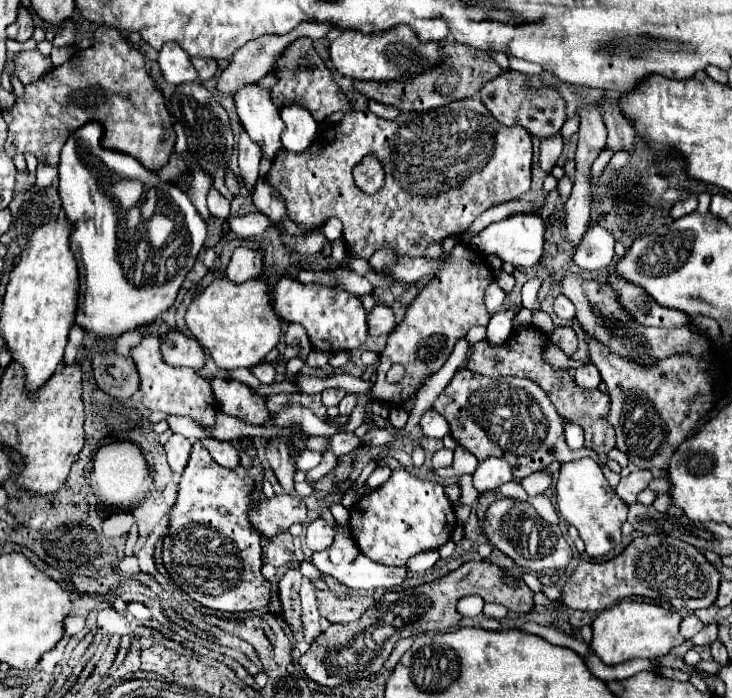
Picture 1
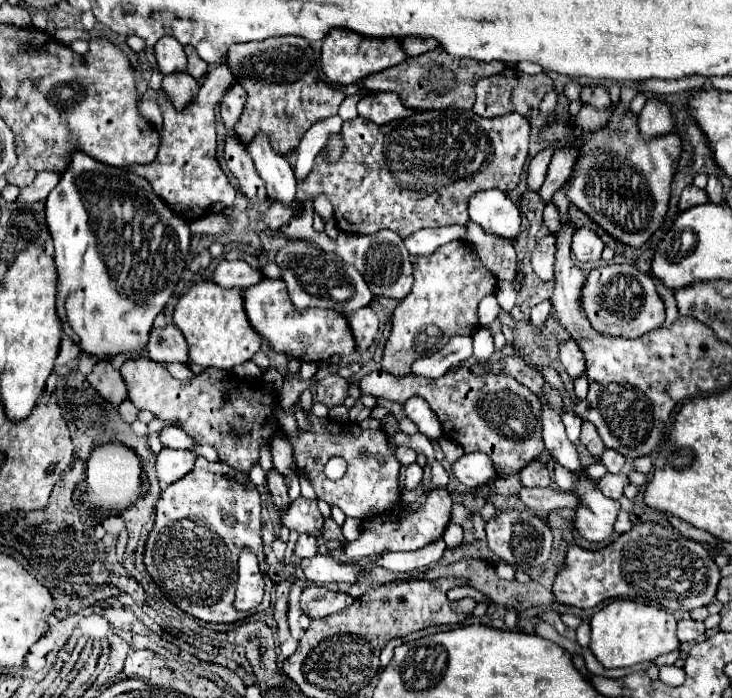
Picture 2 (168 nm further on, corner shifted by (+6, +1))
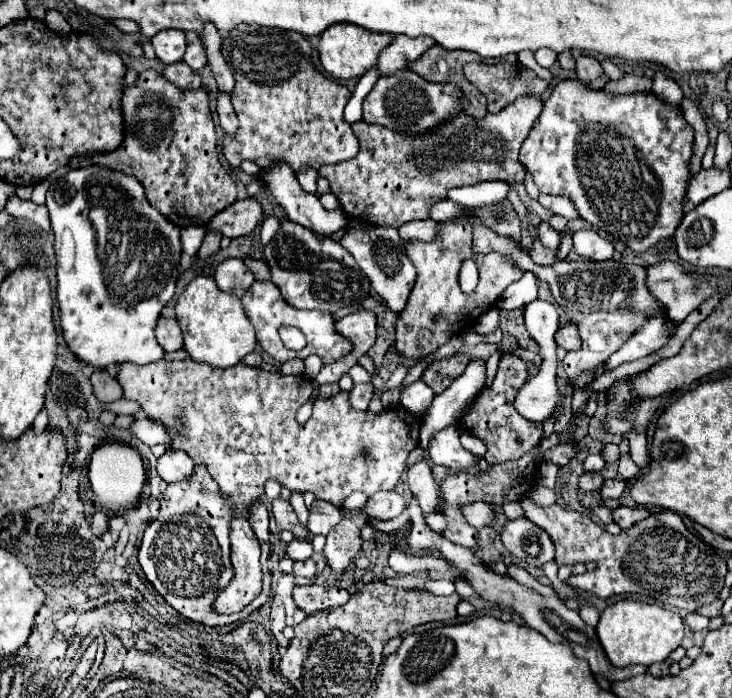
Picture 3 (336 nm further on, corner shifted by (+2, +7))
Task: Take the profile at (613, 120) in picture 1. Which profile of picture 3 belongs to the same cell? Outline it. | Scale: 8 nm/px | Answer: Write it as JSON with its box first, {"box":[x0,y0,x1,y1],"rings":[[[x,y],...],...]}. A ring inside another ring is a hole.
{"box":[577,57,603,83],"rings":[[[579,57],[577,59],[577,79],[581,83],[591,83],[603,75],[603,67],[597,59],[593,57]]]}

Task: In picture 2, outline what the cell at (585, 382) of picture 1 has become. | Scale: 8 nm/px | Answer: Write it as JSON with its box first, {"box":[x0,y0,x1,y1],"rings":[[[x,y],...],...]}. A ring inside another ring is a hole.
{"box":[559,339,585,379],"rings":[[[573,339],[563,341],[559,345],[559,359],[571,379],[585,373],[585,359],[581,355],[581,347],[577,345],[577,341],[573,341]]]}

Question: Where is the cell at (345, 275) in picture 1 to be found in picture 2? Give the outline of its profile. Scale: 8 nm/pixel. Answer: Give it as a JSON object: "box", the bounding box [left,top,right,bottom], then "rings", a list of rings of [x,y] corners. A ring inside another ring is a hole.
{"box":[275,239,373,315],"rings":[[[289,239],[277,253],[275,263],[281,267],[281,279],[287,285],[287,293],[297,309],[309,309],[309,307],[325,307],[335,309],[341,315],[349,315],[361,307],[367,307],[373,299],[373,293],[369,291],[365,279],[361,273],[351,265],[341,261],[335,253],[325,253],[309,241],[303,239]]]}

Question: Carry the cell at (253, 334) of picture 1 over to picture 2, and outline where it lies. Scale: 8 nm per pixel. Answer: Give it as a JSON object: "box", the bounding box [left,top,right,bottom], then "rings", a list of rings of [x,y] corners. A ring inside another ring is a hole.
{"box":[173,281,261,371],"rings":[[[213,281],[195,283],[177,303],[173,321],[187,339],[189,361],[231,371],[235,365],[249,361],[261,349],[261,337],[253,331],[243,309],[243,291],[223,289]]]}

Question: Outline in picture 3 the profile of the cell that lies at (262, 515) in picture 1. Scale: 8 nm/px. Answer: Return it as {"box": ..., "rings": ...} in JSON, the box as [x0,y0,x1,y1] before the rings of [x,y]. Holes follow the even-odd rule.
{"box":[305,501,341,535],"rings":[[[315,501],[309,507],[309,521],[305,527],[309,535],[327,535],[339,521],[341,521],[341,511],[337,507],[333,507],[331,503]]]}

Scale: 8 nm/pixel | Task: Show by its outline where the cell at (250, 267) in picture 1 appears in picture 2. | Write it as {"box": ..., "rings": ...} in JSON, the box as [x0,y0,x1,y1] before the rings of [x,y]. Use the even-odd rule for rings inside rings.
{"box":[213,261,261,289],"rings":[[[221,261],[213,273],[213,283],[223,289],[247,289],[261,281],[261,271],[249,267],[245,261]]]}

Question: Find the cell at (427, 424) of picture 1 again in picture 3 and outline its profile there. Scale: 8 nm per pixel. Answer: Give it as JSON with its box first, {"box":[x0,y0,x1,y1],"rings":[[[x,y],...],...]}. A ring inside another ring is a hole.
{"box":[399,381,435,415],"rings":[[[415,381],[401,391],[399,405],[405,407],[413,415],[425,415],[427,409],[431,407],[433,397],[435,397],[435,393],[429,385],[425,385],[423,381]]]}

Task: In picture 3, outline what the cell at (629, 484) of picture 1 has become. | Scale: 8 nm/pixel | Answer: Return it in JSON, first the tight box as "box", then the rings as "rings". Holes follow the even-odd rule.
{"box":[579,473,605,491],"rings":[[[583,473],[579,477],[579,487],[585,491],[601,491],[605,477],[601,473]]]}

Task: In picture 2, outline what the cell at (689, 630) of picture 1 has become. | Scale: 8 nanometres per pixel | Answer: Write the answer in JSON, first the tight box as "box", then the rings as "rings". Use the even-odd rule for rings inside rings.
{"box":[677,617,705,643],"rings":[[[685,617],[679,621],[679,627],[677,627],[677,639],[683,643],[683,641],[697,641],[701,639],[705,633],[705,625],[699,623],[699,621],[693,621],[691,617]]]}

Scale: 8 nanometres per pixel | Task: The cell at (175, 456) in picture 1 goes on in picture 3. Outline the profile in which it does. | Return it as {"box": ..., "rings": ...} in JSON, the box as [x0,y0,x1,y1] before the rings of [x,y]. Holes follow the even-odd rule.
{"box":[157,449,193,481],"rings":[[[167,449],[157,461],[157,473],[163,481],[183,481],[193,475],[193,459],[181,449]]]}

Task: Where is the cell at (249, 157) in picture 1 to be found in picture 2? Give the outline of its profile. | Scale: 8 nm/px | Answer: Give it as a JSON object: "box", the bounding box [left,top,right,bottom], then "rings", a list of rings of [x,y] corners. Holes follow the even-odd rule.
{"box":[221,83,247,131],"rings":[[[235,83],[233,89],[229,89],[229,93],[225,93],[225,97],[221,99],[221,119],[229,131],[235,131],[235,123],[243,113],[245,99],[247,93],[239,83]]]}

